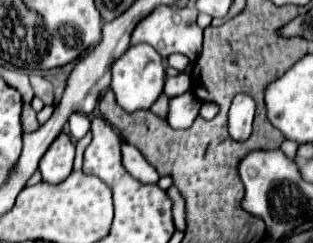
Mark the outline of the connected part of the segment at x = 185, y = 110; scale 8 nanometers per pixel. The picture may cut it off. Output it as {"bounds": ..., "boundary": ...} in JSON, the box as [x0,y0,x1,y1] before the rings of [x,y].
{"bounds":[168,92,202,128],"boundary":[[[184,92],[176,98],[170,98],[168,106],[168,124],[172,128],[188,128],[200,110],[202,102],[196,98],[194,92]]]}

